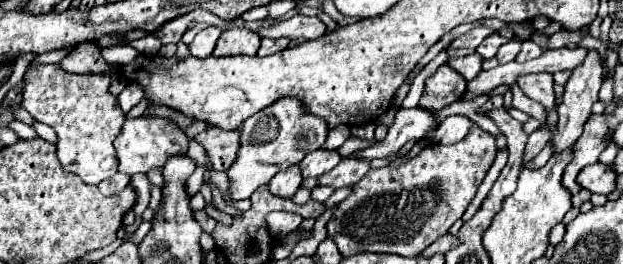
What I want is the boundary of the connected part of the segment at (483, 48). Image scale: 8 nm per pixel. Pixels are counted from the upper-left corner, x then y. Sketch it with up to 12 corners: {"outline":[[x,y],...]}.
{"outline":[[493,33],[477,47],[485,59],[495,57],[499,47],[507,39]]}

